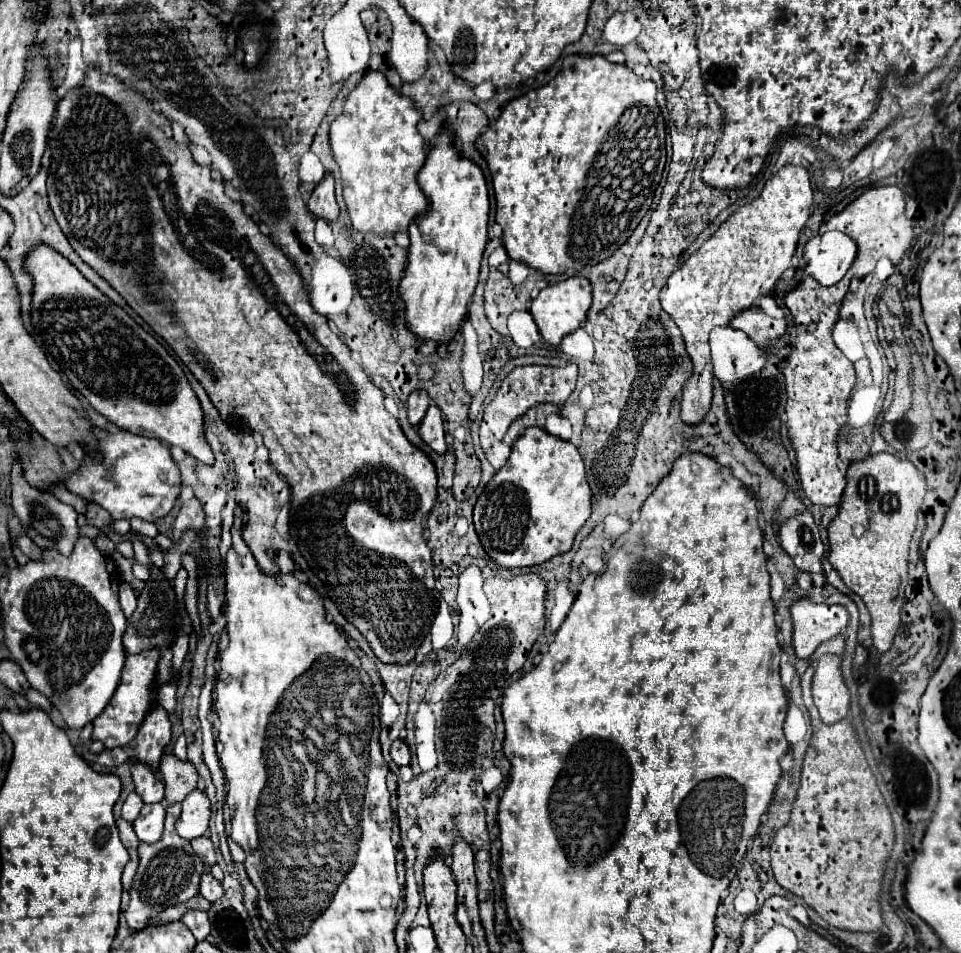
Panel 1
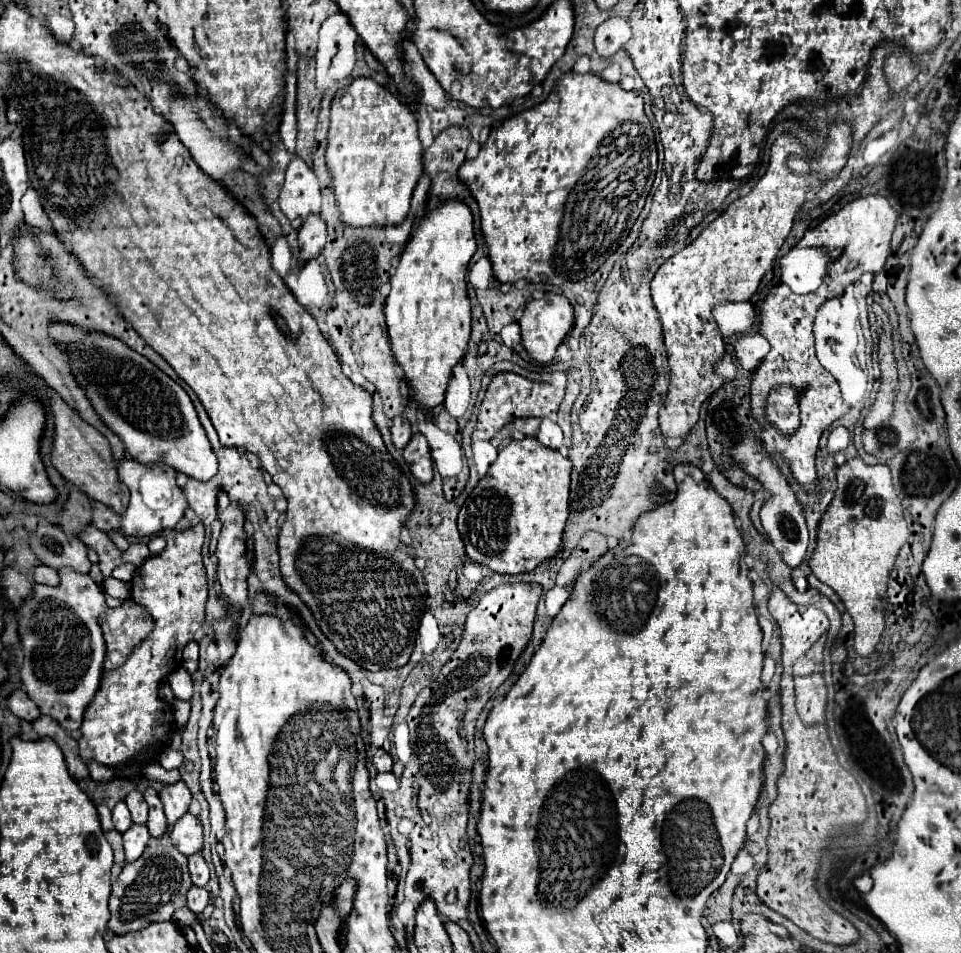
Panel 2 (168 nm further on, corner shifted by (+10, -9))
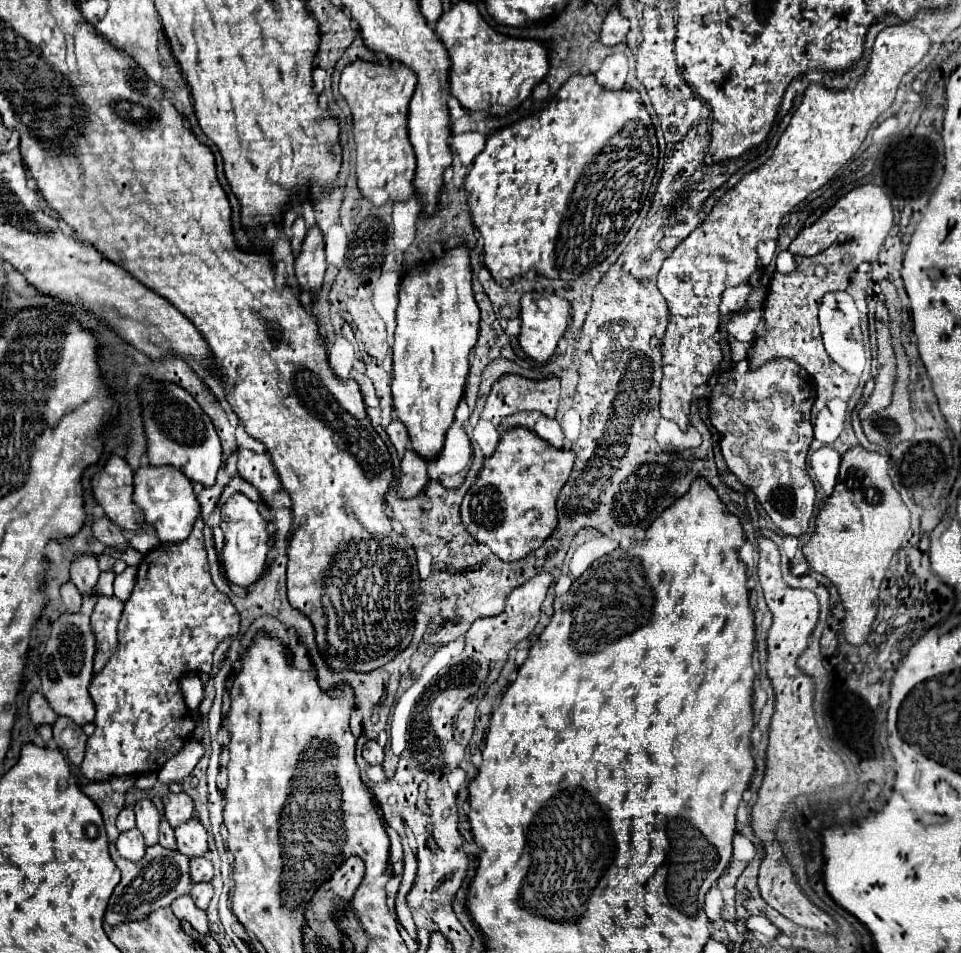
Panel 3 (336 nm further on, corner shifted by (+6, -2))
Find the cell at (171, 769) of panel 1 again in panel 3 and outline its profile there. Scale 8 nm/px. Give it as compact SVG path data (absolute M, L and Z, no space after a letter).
M167 792L163 796L163 804L165 804L165 816L173 828L193 818L195 804L193 804L193 798L185 792L179 792L179 794Z

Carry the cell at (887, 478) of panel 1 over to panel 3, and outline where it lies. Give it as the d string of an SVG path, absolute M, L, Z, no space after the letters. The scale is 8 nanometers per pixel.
M863 446L847 450L841 456L837 486L819 510L815 524L815 534L803 546L803 554L815 572L837 586L845 606L845 640L861 646L873 630L879 608L879 586L909 530L909 510L893 488L887 458L879 452L867 452Z

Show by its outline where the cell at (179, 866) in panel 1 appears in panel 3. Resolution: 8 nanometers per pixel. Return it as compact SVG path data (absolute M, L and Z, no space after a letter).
M161 844L149 846L145 856L139 862L129 862L125 858L115 860L117 868L121 870L121 882L113 890L105 914L105 922L111 926L123 924L123 922L141 922L151 912L159 908L171 906L171 902L179 896L189 894L191 890L191 874L189 874L189 856L181 854L179 850L163 848Z

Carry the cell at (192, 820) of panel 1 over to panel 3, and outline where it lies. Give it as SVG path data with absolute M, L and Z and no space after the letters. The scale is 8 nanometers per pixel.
M191 818L175 828L177 850L185 856L203 856L207 852L207 830L199 818Z

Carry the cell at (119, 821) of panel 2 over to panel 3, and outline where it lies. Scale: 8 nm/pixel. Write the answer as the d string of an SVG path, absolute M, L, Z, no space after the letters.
M131 808L121 810L121 814L117 816L117 828L119 828L119 832L135 828L135 812Z

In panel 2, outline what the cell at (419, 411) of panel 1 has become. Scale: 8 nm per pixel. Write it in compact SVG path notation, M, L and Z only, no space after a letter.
M395 417L391 423L391 439L395 449L403 449L409 443L411 435L413 435L411 423L405 417Z

